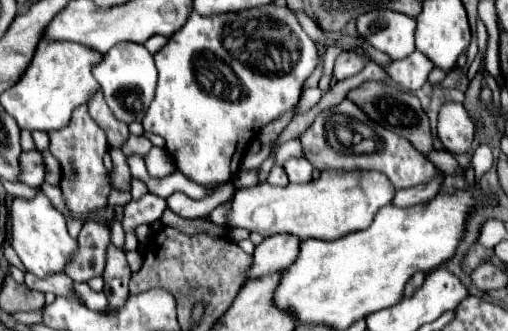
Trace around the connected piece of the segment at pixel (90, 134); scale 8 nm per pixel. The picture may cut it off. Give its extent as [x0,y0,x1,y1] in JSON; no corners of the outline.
[50,105,112,223]

